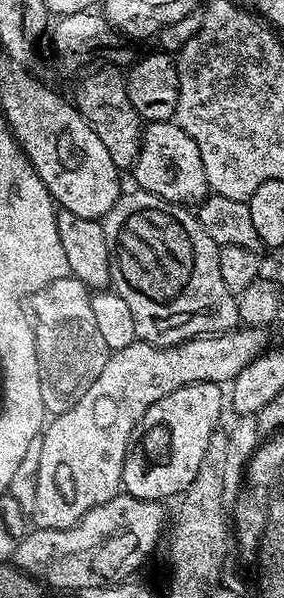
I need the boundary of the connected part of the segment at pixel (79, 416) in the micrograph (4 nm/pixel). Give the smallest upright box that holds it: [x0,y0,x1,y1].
[29,326,268,530]

